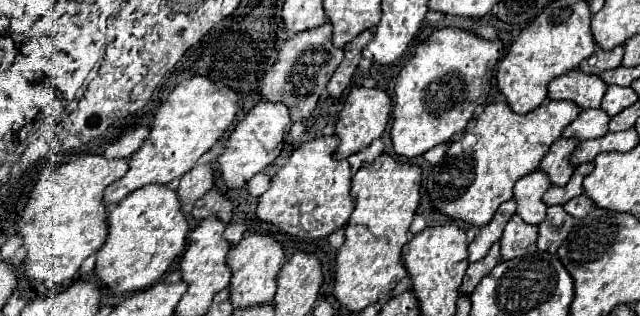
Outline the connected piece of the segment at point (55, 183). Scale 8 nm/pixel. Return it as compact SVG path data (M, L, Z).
M78 156L76 160L72 160L70 164L62 164L62 166L54 166L54 168L46 168L40 176L40 180L34 184L34 188L30 190L30 198L24 206L24 216L20 218L20 222L16 224L16 234L22 238L22 248L26 250L26 258L24 258L24 264L22 264L22 270L24 270L24 276L30 278L30 280L46 280L46 282L52 282L52 284L62 284L66 280L72 280L72 276L78 272L80 264L98 250L98 246L104 244L106 240L106 234L108 234L108 226L106 226L106 206L102 204L102 194L104 194L104 188L108 184L112 184L114 180L122 178L124 174L128 172L128 160L106 160L104 156Z

